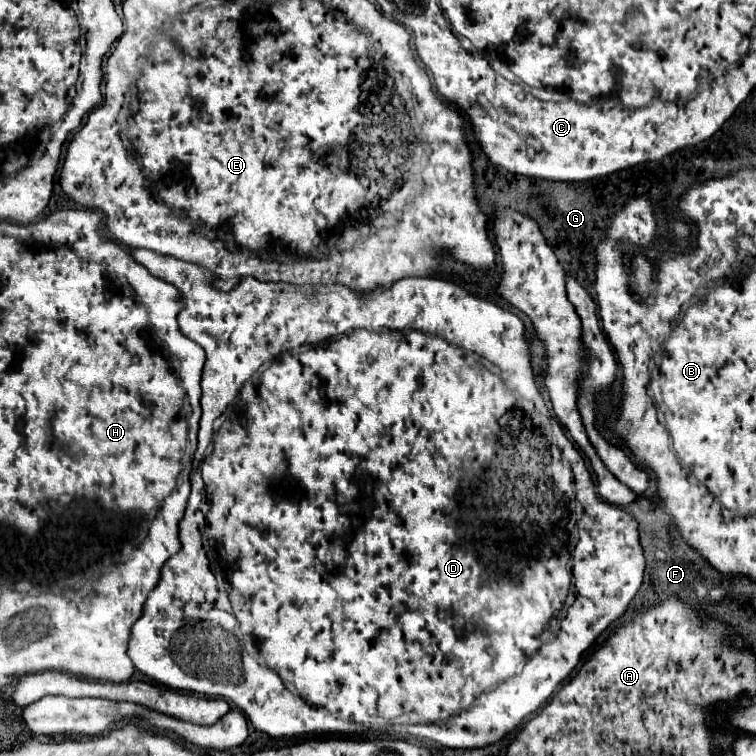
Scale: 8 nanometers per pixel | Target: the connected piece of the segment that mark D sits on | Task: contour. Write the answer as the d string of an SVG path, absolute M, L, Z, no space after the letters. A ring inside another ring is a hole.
M133 250L133 258L135 258L139 264L143 264L153 276L163 278L165 282L171 282L171 284L175 284L175 286L181 290L183 300L185 300L185 308L183 308L183 312L179 314L179 328L181 328L181 332L183 332L187 338L195 340L195 342L207 352L207 362L205 362L203 380L201 380L201 388L203 388L203 396L201 396L203 416L201 416L201 422L199 422L199 448L197 448L197 454L195 454L195 466L201 464L203 454L205 454L207 446L211 444L211 438L213 438L213 452L211 452L211 454L203 460L203 464L201 464L203 480L199 478L197 468L195 468L191 482L193 482L193 486L197 486L197 482L201 482L201 494L203 494L203 482L205 482L205 498L207 498L207 502L201 502L201 512L203 512L203 516L205 516L205 538L207 538L205 542L207 542L207 548L213 552L213 566L217 568L217 574L221 574L221 578L219 578L220 575L215 575L211 572L209 558L207 558L207 554L205 554L205 550L203 550L203 542L201 542L201 540L203 540L203 534L201 534L201 530L203 530L203 526L201 526L201 512L185 512L185 516L183 516L183 520L181 520L181 546L183 546L183 548L179 550L179 554L171 556L171 558L165 562L165 566L163 566L163 570L161 570L161 580L159 580L159 584L157 584L157 586L153 588L153 592L147 596L147 600L145 600L145 604L143 604L143 614L141 614L141 618L139 618L139 620L133 624L133 628L131 628L131 638L129 638L127 654L129 654L129 658L133 660L135 668L137 668L139 672L143 672L145 676L149 676L149 678L157 680L159 684L169 686L169 688L173 688L173 690L189 690L189 692L197 692L197 694L201 694L201 696L223 696L225 700L229 700L229 702L233 702L233 704L235 704L235 694L237 694L237 704L235 704L235 706L237 706L239 710L243 710L243 714L251 720L251 724L253 724L257 730L267 732L269 736L277 736L277 738L279 738L279 736L297 736L297 734L319 734L319 732L351 732L351 730L353 730L353 732L359 732L359 730L353 728L353 726L365 726L365 724L389 724L389 726L395 726L395 724L409 726L409 724L413 724L413 730L409 730L413 736L425 736L425 738L435 740L435 742L439 742L439 745L446 748L469 750L485 748L485 746L489 746L489 744L495 744L495 742L499 742L505 734L509 734L511 730L515 730L521 722L525 722L541 704L547 702L547 698L555 692L555 688L573 672L573 668L577 666L581 654L597 640L597 636L599 636L611 622L615 622L619 616L623 616L623 612L627 610L629 602L633 600L633 596L637 594L637 590L639 590L639 586L641 586L641 582L643 582L645 558L643 558L643 550L641 550L641 544L639 544L637 522L633 520L633 516L629 516L625 510L621 510L621 508L617 508L617 506L611 506L611 504L607 504L607 502L603 502L603 500L597 498L595 486L593 486L593 480L591 480L591 474L589 474L589 470L587 470L587 466L585 466L583 456L581 456L579 450L565 438L563 432L558 434L557 440L553 440L553 422L551 422L549 410L545 408L543 398L541 398L541 394L539 394L539 390L537 390L537 386L535 386L535 380L533 380L529 346L527 346L527 342L525 342L525 338L523 338L523 332L525 332L523 322L521 322L515 314L511 314L511 312L503 310L503 308L495 306L493 302L475 298L475 296L467 294L463 288L459 288L459 286L455 286L455 284L451 284L451 282L447 282L447 280L439 280L439 278L401 278L401 280L393 282L391 288L387 288L387 290L375 288L373 292L369 292L369 294L365 294L365 296L357 296L357 294L355 294L351 288L347 288L347 286L321 286L321 284L319 284L319 286L293 286L293 284L285 282L259 282L257 278L245 276L245 278L241 278L241 280L237 282L235 288L231 288L229 292L223 292L223 290L213 288L215 276L213 276L209 270L205 270L203 266L197 266L197 264L191 264L191 262L181 262L181 260L173 258L173 256L163 256L163 254L157 254L157 252L153 252L153 250ZM563 608L566 612L569 609L567 616L565 616L565 618L555 618L555 616L559 614L559 610ZM552 622L556 625L552 625L552 627L557 627L553 633L555 638L553 638L551 642L543 644L543 642L545 642L545 634L549 634L547 628L551 627L549 624ZM171 642L173 642L173 646L177 646L177 654L181 654L181 650L185 650L185 662L221 662L221 666L225 666L225 662L229 662L229 678L233 678L233 690L229 690L229 686L217 686L217 682L205 682L205 678L193 678L193 674L181 674L181 670L177 670L177 666L173 666L173 658L169 658L169 644L171 644Z

